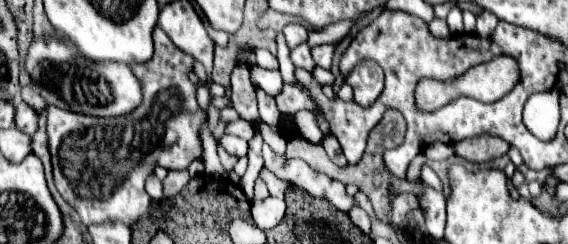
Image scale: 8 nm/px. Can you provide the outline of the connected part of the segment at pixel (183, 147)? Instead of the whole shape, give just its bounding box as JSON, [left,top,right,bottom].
[48,26,206,226]

